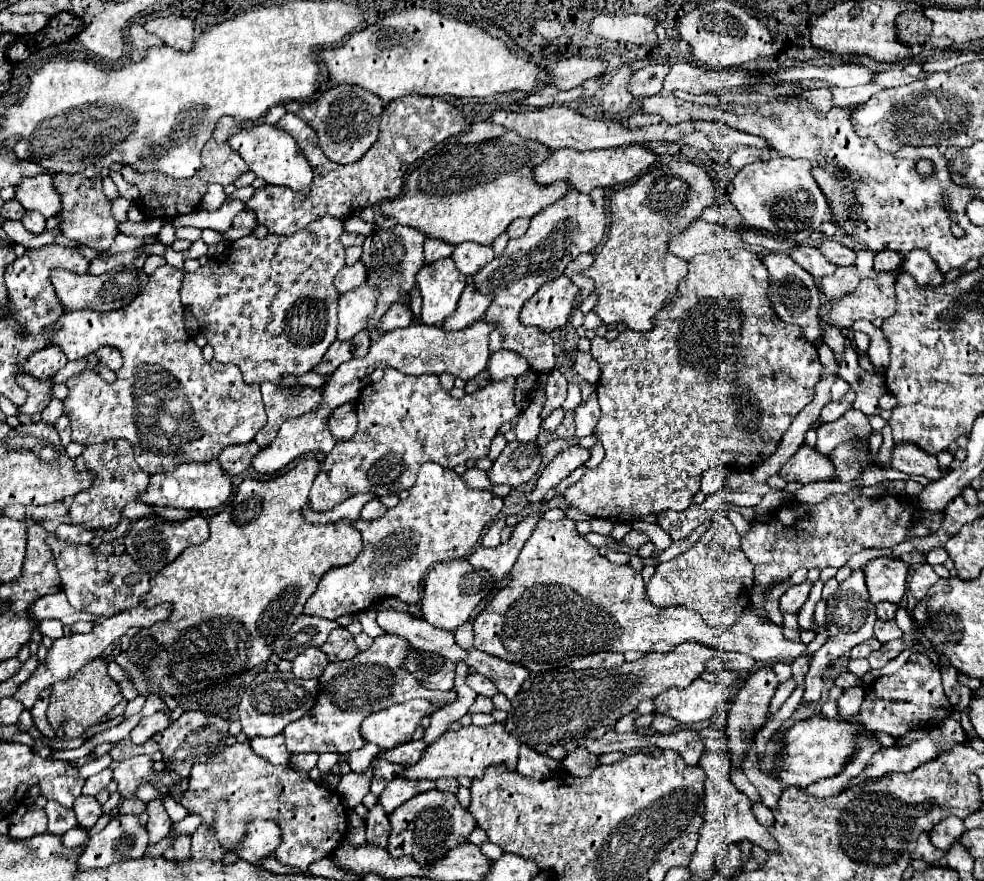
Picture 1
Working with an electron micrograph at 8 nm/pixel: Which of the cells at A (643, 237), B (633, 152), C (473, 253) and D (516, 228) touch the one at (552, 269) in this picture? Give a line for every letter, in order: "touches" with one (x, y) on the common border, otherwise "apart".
A: touches (608, 224)
B: touches (588, 192)
C: touches (482, 268)
D: touches (525, 231)

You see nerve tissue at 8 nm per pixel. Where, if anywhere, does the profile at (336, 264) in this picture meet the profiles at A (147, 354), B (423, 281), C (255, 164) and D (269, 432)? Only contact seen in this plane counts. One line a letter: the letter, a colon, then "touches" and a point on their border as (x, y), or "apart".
A: touches (239, 370)
B: apart
C: apart
D: touches (283, 387)

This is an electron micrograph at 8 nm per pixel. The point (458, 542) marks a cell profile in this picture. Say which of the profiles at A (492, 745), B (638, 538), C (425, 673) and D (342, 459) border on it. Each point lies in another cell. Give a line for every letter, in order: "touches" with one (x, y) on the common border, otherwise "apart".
A: apart
B: apart
C: apart
D: touches (428, 462)

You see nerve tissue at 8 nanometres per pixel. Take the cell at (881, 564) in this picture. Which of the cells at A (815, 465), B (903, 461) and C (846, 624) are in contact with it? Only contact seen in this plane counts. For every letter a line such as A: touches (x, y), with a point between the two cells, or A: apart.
A: apart
B: apart
C: touches (866, 588)

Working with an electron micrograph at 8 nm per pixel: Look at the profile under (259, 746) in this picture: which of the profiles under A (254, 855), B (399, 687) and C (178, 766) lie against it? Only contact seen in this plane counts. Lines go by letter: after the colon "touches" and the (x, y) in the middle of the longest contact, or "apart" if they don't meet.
A: apart
B: touches (285, 744)
C: apart

